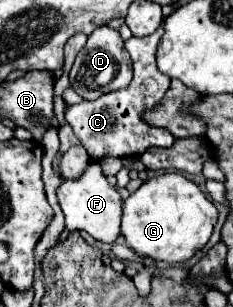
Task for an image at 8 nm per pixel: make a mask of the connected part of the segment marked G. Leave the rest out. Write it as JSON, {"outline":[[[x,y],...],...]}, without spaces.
{"outline":[[[165,173],[147,179],[135,193],[123,201],[121,235],[127,247],[143,257],[165,263],[181,263],[191,259],[205,247],[217,221],[215,205],[203,191],[181,173]]]}

